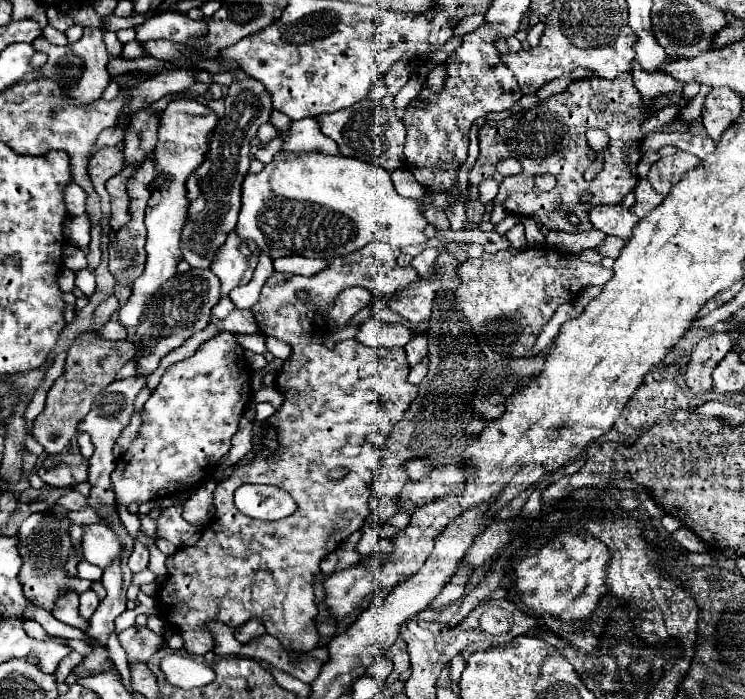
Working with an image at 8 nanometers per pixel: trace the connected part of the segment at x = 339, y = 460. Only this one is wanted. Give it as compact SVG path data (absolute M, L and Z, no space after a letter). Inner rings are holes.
M370 242L370 244L366 244L366 246L364 246L362 250L358 250L358 252L346 254L346 256L342 256L342 258L334 258L334 260L330 262L328 268L324 268L322 272L318 272L318 274L314 274L314 276L310 276L310 278L274 272L274 274L264 282L258 302L250 308L252 314L254 314L254 320L256 320L256 324L258 324L258 328L260 328L262 334L280 338L280 340L284 340L284 342L288 342L288 344L292 346L292 356L290 356L290 358L286 360L286 364L282 366L280 376L276 376L278 390L284 394L284 404L282 404L282 408L280 408L278 414L274 414L272 418L268 418L268 420L262 422L262 424L264 424L264 448L258 452L258 456L252 460L252 464L248 464L248 466L236 466L236 470L232 472L232 476L230 476L228 480L218 482L218 488L214 490L216 518L214 518L214 522L208 524L208 528L202 532L198 544L186 546L186 548L178 548L172 556L166 558L168 578L166 578L166 582L162 584L162 588L160 588L160 592L158 592L158 608L160 608L160 614L166 618L166 622L168 622L172 628L177 628L178 634L180 634L182 640L184 640L184 648L190 649L190 654L201 653L203 655L214 648L214 638L212 638L210 630L206 628L206 622L210 622L210 620L226 622L226 626L238 628L240 623L248 622L250 618L260 618L260 620L266 624L268 634L272 634L274 638L278 638L278 640L280 640L286 648L290 648L290 650L308 652L308 650L314 650L314 648L318 646L318 640L320 640L320 634L318 634L318 630L316 630L318 608L316 608L316 604L314 604L314 586L312 586L312 582L314 582L316 574L320 572L320 562L322 562L322 558L324 558L326 554L330 554L332 550L340 548L340 544L342 544L352 532L360 530L362 524L364 524L364 520L366 520L366 516L370 514L370 512L368 512L370 484L372 484L374 472L378 472L378 466L376 466L378 460L376 460L376 448L374 448L372 444L368 444L364 436L366 436L366 434L372 434L372 432L380 432L380 434L388 436L390 430L392 430L392 426L404 418L408 406L410 406L412 400L418 396L418 386L412 386L412 384L406 380L410 367L406 361L406 352L404 348L394 348L394 350L389 350L387 348L370 348L370 346L366 346L366 344L358 344L356 340L344 340L344 342L336 344L332 350L328 350L328 348L324 346L324 342L322 342L322 336L318 335L322 335L321 329L326 328L326 314L328 314L328 310L330 310L330 304L334 304L336 296L338 296L344 288L348 288L348 286L364 286L364 288L368 288L368 292L376 292L376 294L382 294L382 296L390 296L390 294L394 294L398 288L402 288L402 284L410 284L410 280L416 280L416 278L418 278L418 272L416 272L414 268L400 268L400 266L396 264L398 254L400 254L400 250L394 248L394 246L390 246L390 244ZM298 290L308 290L310 300L308 300L308 302L298 302ZM338 466L346 466L346 468L350 470L348 476L342 478L342 480L338 480L338 482L328 480L328 472L330 472L332 468L338 468ZM242 484L272 484L272 486L278 486L278 488L282 488L284 492L288 492L288 494L294 498L294 502L298 504L298 510L296 510L292 516L276 521L249 518L242 514L242 512L234 506L234 502L232 502L234 490L236 490L238 486L242 486Z

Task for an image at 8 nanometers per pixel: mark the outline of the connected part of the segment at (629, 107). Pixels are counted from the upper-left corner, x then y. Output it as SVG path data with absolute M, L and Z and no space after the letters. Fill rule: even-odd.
M620 74L614 80L606 78L582 78L570 82L564 92L558 92L546 100L538 102L538 114L518 114L518 126L514 130L482 126L480 140L480 156L478 166L484 170L482 178L494 178L500 186L494 204L502 204L510 214L518 216L538 216L540 222L548 230L576 232L576 226L568 222L568 214L576 214L582 220L582 228L586 230L590 218L588 210L598 204L620 204L622 198L632 192L638 184L636 166L642 160L642 142L644 132L640 130L642 122L654 112L676 106L678 112L690 104L690 98L684 98L680 92L668 92L646 104L634 86L632 74ZM588 128L602 128L608 136L608 146L602 150L604 170L588 184L584 180L584 170L594 162L596 152L590 148L586 140ZM506 156L514 156L522 162L522 172L518 176L500 176L494 172L496 162ZM550 172L556 176L558 184L550 192L540 192L534 186L534 176ZM590 190L594 200L590 204L580 204L580 196Z

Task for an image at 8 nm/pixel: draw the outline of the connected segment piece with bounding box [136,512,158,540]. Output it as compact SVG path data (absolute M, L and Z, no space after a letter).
M136 512L136 516L140 518L140 530L142 530L146 536L150 536L152 540L158 540L158 536L154 534L154 520L152 520L148 514L140 514L140 512Z

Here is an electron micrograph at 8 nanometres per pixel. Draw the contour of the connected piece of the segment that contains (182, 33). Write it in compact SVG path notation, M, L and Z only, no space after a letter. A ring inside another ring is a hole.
M170 10L146 20L142 26L136 26L136 38L142 42L152 38L164 38L186 44L186 40L190 40L190 36L198 36L202 28L206 28L204 20L192 20L184 14Z

